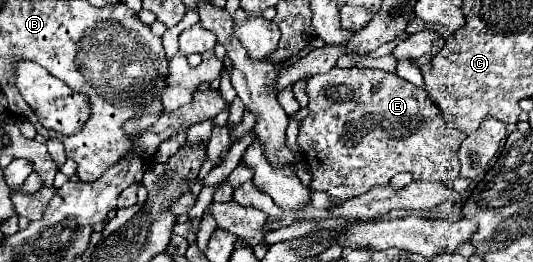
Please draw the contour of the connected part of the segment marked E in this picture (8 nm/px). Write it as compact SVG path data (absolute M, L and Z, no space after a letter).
M332 68L326 74L318 74L310 77L307 80L305 88L309 97L309 114L307 118L303 120L301 124L301 130L299 130L299 136L297 136L297 142L303 150L303 156L305 156L305 162L313 174L313 182L311 182L311 188L313 190L323 190L327 194L331 194L335 200L333 204L337 202L343 202L347 198L353 198L353 196L359 196L363 192L367 192L369 188L373 186L381 186L381 184L389 184L389 180L399 174L399 172L411 172L413 174L413 180L427 180L427 182L443 182L443 184L449 184L453 182L457 176L459 176L459 160L457 160L457 150L459 150L459 144L463 142L465 134L461 130L457 130L451 122L445 120L443 112L439 112L439 106L435 106L431 102L431 98L427 96L425 90L409 84L407 80L399 78L397 74L391 74L391 72L385 72L385 70L369 70L369 68Z

